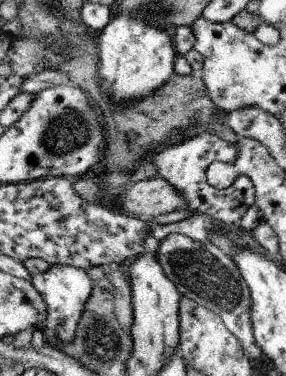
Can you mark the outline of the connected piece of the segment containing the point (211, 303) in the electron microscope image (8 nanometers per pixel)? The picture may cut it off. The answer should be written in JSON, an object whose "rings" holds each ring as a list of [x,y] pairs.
{"rings":[[[178,233],[169,234],[160,243],[156,255],[163,271],[175,285],[181,297],[192,299],[201,307],[216,313],[226,327],[240,339],[248,358],[252,360],[262,358],[261,350],[255,343],[251,323],[250,289],[239,273],[239,269],[231,261],[231,257],[222,253],[216,245]]]}

